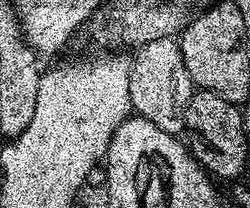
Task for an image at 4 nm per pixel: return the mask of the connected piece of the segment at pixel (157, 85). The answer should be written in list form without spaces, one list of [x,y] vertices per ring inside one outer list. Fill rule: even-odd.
[[[176,38],[150,40],[136,51],[136,58],[131,59],[130,72],[130,100],[133,111],[137,115],[155,120],[169,131],[179,131],[185,103],[190,97],[190,83],[179,41]]]

